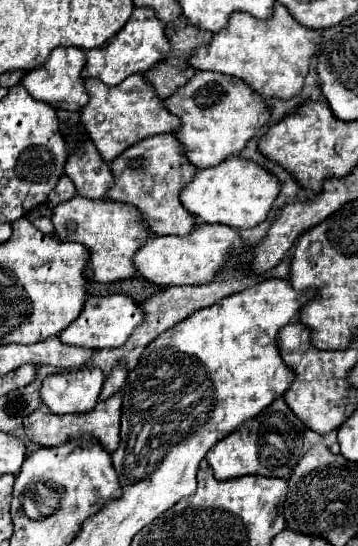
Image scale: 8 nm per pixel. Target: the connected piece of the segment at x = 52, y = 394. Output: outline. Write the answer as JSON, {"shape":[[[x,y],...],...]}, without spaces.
{"shape":[[[98,367],[56,373],[42,381],[40,401],[56,415],[84,413],[98,403],[104,373]]]}

